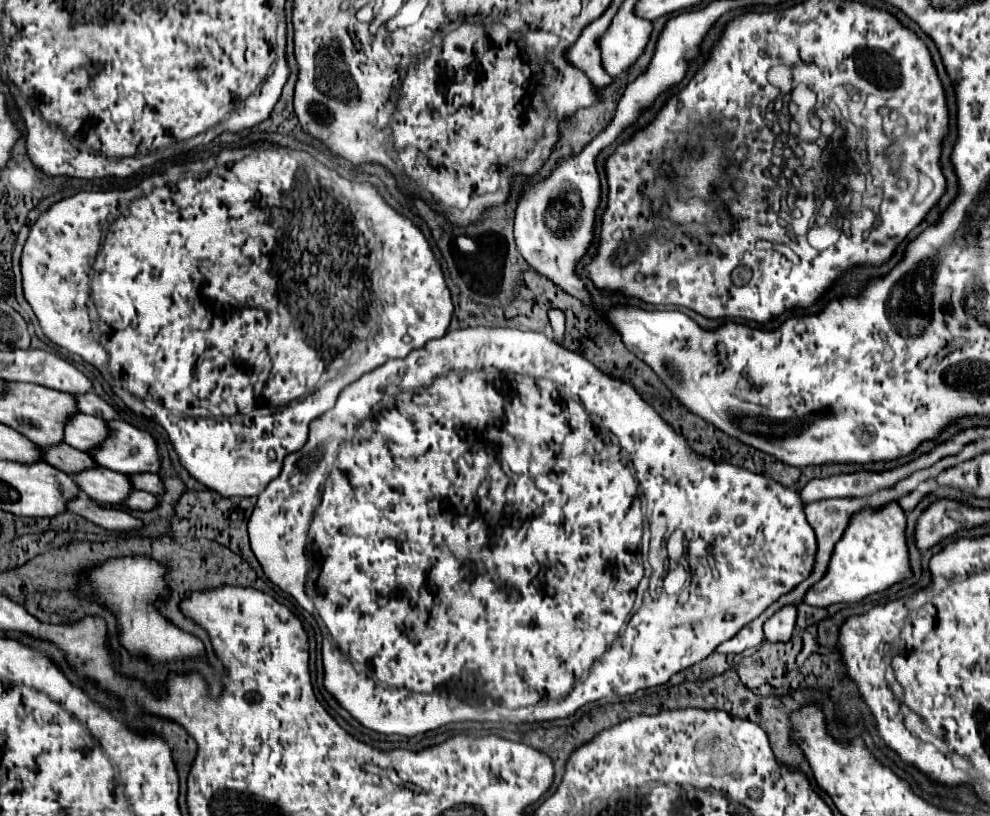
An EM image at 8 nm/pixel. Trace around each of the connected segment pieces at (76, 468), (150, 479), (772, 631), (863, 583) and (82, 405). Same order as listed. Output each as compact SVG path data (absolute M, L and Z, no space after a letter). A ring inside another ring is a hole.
M55 444L43 450L43 460L65 474L79 474L83 470L91 470L93 466L97 466L97 462L87 452L75 450L67 444Z
M137 474L137 476L131 476L131 482L135 484L137 490L145 490L155 496L165 492L165 486L163 486L163 480L159 478L159 474Z
M785 606L781 608L777 614L773 614L763 630L765 630L765 638L769 642L787 642L793 636L793 628L795 628L795 620L797 620L797 608L795 606Z
M891 502L881 510L865 508L857 512L851 518L843 538L835 546L827 574L807 592L805 602L815 608L829 608L841 602L853 604L911 578L913 572L909 566L909 548L905 530L907 530L907 514L905 510L901 510L897 502Z
M95 392L77 396L77 404L79 404L79 410L85 412L85 414L101 416L101 418L105 418L105 420L119 420L119 418L121 418L119 412L117 412L109 402L105 402L103 398L99 398Z

